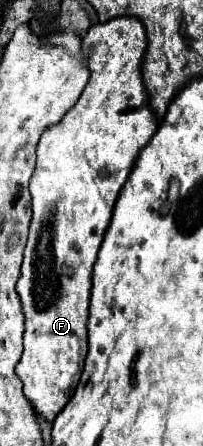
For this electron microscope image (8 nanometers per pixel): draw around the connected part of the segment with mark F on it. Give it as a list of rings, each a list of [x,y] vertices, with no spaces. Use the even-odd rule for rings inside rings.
[[[119,16],[113,18],[109,22],[103,24],[93,24],[87,34],[83,36],[83,52],[87,54],[87,66],[91,70],[91,78],[83,90],[83,94],[79,96],[79,100],[75,102],[75,106],[63,116],[61,122],[51,124],[45,134],[39,140],[37,146],[37,168],[31,176],[31,196],[33,196],[33,218],[31,218],[31,228],[29,228],[29,240],[25,246],[25,258],[23,258],[23,266],[21,266],[21,276],[17,280],[17,294],[23,302],[23,312],[25,312],[25,336],[23,336],[23,356],[17,364],[17,376],[23,382],[23,392],[27,396],[27,400],[31,400],[33,408],[37,410],[37,414],[45,416],[49,422],[55,420],[55,416],[63,410],[63,406],[69,402],[69,398],[73,396],[73,390],[79,384],[81,372],[83,372],[83,362],[87,356],[87,314],[89,314],[89,296],[91,296],[91,272],[93,272],[93,264],[97,260],[97,252],[99,246],[103,242],[103,234],[111,222],[111,212],[115,206],[115,200],[119,196],[119,190],[123,188],[135,158],[139,154],[139,150],[149,142],[149,138],[157,132],[157,116],[151,110],[151,102],[149,102],[149,94],[143,86],[143,76],[141,76],[141,64],[143,64],[143,56],[147,50],[147,36],[145,36],[145,28],[143,24],[133,18],[133,16]]]

